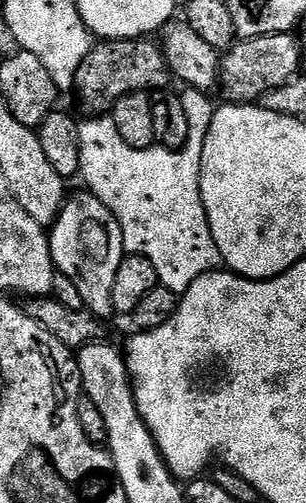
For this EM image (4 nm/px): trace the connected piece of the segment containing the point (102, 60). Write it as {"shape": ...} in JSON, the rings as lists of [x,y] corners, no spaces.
{"shape":[[[133,39],[130,41],[105,41],[93,44],[92,50],[82,59],[82,67],[78,67],[76,76],[76,88],[74,97],[80,100],[80,105],[88,115],[104,115],[114,108],[118,99],[125,97],[127,93],[148,93],[149,91],[164,91],[173,84],[174,78],[170,67],[164,58],[163,48],[156,45],[152,39]]]}

